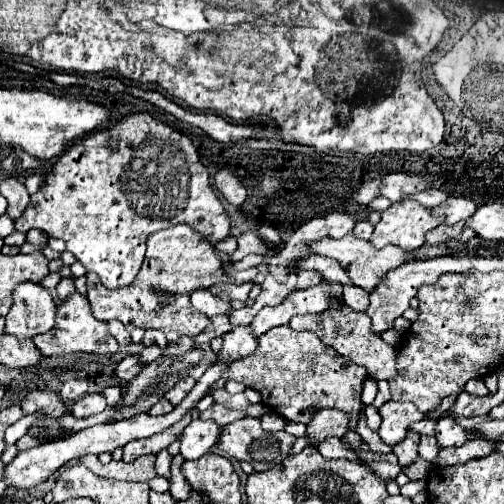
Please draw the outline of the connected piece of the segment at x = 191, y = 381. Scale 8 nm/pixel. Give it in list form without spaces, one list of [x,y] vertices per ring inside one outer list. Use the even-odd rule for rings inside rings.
[[[186,377],[186,379],[182,379],[182,381],[178,381],[166,395],[170,397],[170,403],[172,405],[178,405],[190,391],[192,391],[192,387],[196,385],[196,379],[194,377]]]

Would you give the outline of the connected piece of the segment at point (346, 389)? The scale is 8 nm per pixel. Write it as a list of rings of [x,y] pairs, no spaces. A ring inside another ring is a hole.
[[[280,325],[260,335],[256,351],[244,361],[236,361],[234,365],[230,365],[228,371],[224,371],[224,375],[216,381],[216,385],[208,389],[206,395],[212,395],[216,389],[224,389],[224,383],[232,379],[258,391],[262,395],[262,403],[270,405],[270,411],[282,415],[288,421],[306,425],[308,421],[312,421],[312,405],[318,405],[318,409],[336,407],[352,417],[354,429],[358,421],[358,411],[362,407],[360,393],[366,377],[368,373],[364,367],[336,357],[336,353],[332,353],[332,349],[326,349],[326,345],[314,333],[296,333],[288,325]]]

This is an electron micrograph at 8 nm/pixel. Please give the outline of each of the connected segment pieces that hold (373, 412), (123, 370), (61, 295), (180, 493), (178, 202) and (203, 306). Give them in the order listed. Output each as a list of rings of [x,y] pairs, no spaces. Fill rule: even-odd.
[[[368,405],[368,407],[364,409],[364,413],[366,413],[368,427],[370,427],[372,431],[378,431],[378,427],[380,427],[380,423],[382,423],[382,419],[380,419],[380,415],[378,415],[378,409],[376,409],[374,405]]]
[[[130,355],[130,357],[122,359],[122,361],[116,365],[114,375],[116,375],[118,379],[122,379],[122,381],[130,381],[142,367],[144,367],[144,365],[138,363],[138,357],[136,357],[136,355]]]
[[[62,279],[62,281],[58,283],[56,291],[58,291],[58,299],[60,299],[60,301],[68,299],[68,297],[76,291],[76,289],[74,289],[74,281],[72,281],[72,279]]]
[[[176,455],[172,459],[172,469],[170,469],[170,473],[172,473],[172,487],[170,487],[170,495],[174,497],[174,501],[186,501],[190,497],[190,493],[192,493],[190,483],[182,475],[182,463],[184,463],[184,459],[180,455]]]
[[[136,113],[74,141],[46,173],[38,193],[30,195],[30,203],[14,221],[14,229],[20,233],[40,229],[48,237],[66,241],[68,251],[72,251],[88,271],[96,273],[104,287],[118,289],[130,285],[138,275],[146,253],[146,237],[178,223],[190,225],[212,245],[230,235],[230,217],[226,215],[220,199],[214,195],[208,171],[200,163],[192,141],[174,131],[170,125],[152,119],[152,115]],[[114,139],[118,139],[118,147],[110,149],[108,143]]]
[[[200,289],[200,291],[192,293],[192,297],[190,297],[190,299],[192,299],[192,305],[194,305],[200,313],[204,313],[206,317],[214,317],[214,315],[230,313],[230,311],[232,311],[230,303],[222,301],[220,297],[212,295],[212,293],[210,293],[210,291],[206,291],[206,289]]]

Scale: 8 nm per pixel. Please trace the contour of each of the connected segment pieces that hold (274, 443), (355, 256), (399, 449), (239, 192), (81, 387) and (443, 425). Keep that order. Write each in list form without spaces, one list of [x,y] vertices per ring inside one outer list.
[[[246,417],[244,421],[234,421],[230,425],[224,425],[218,437],[218,447],[226,457],[232,457],[236,461],[248,461],[254,471],[268,471],[270,467],[274,467],[276,463],[284,461],[284,457],[288,457],[288,451],[294,443],[294,437],[288,435],[286,431],[278,431],[278,433],[268,433],[260,427],[260,421],[254,417]]]
[[[352,233],[344,235],[342,239],[328,239],[326,237],[324,241],[316,241],[316,243],[312,243],[312,251],[316,251],[318,255],[326,255],[326,257],[336,259],[348,271],[354,285],[362,287],[368,293],[384,279],[384,273],[388,273],[388,269],[394,269],[402,263],[408,263],[410,255],[412,255],[412,253],[404,253],[402,249],[396,249],[394,245],[388,245],[384,249],[376,249],[370,241],[356,239]]]
[[[410,433],[404,443],[398,443],[394,447],[394,453],[398,457],[400,467],[408,467],[408,465],[412,465],[416,461],[416,457],[418,457],[418,441],[420,441],[420,435]]]
[[[220,169],[214,175],[214,185],[216,189],[222,193],[222,197],[230,203],[230,205],[242,205],[246,199],[246,189],[242,185],[242,181],[238,177],[234,177],[230,171]]]
[[[72,379],[72,381],[62,385],[60,397],[68,399],[68,401],[78,401],[82,395],[86,395],[86,391],[88,391],[88,381],[86,379]]]
[[[444,415],[436,423],[436,439],[440,447],[450,447],[450,445],[464,445],[466,443],[468,431],[460,427],[450,415]]]

